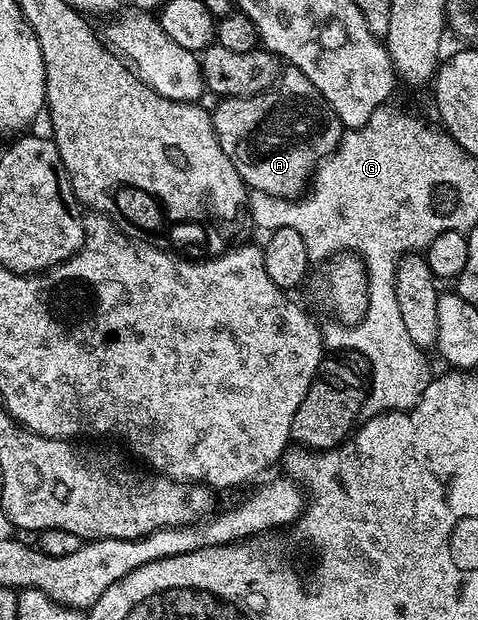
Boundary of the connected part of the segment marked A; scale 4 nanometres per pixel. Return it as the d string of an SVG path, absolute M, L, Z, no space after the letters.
M286 67L266 92L254 96L226 96L212 109L213 129L231 158L245 187L272 196L297 198L306 191L318 164L332 154L343 135L343 125L327 98L315 90L311 78Z

